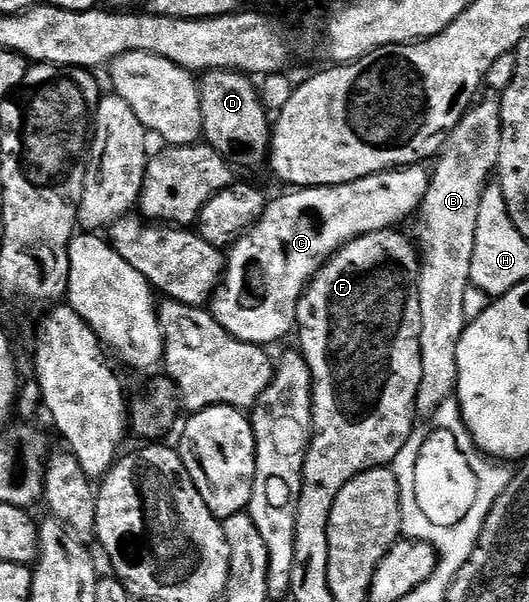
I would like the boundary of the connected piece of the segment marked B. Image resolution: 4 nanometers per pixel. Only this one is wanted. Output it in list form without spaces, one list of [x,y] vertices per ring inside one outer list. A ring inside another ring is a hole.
[[[494,99],[473,105],[445,140],[431,173],[428,193],[422,200],[424,262],[421,261],[417,279],[421,308],[421,384],[415,408],[419,417],[430,418],[457,389],[459,342],[468,323],[464,296],[472,286],[476,224],[487,180],[497,171],[502,141],[501,103]]]

